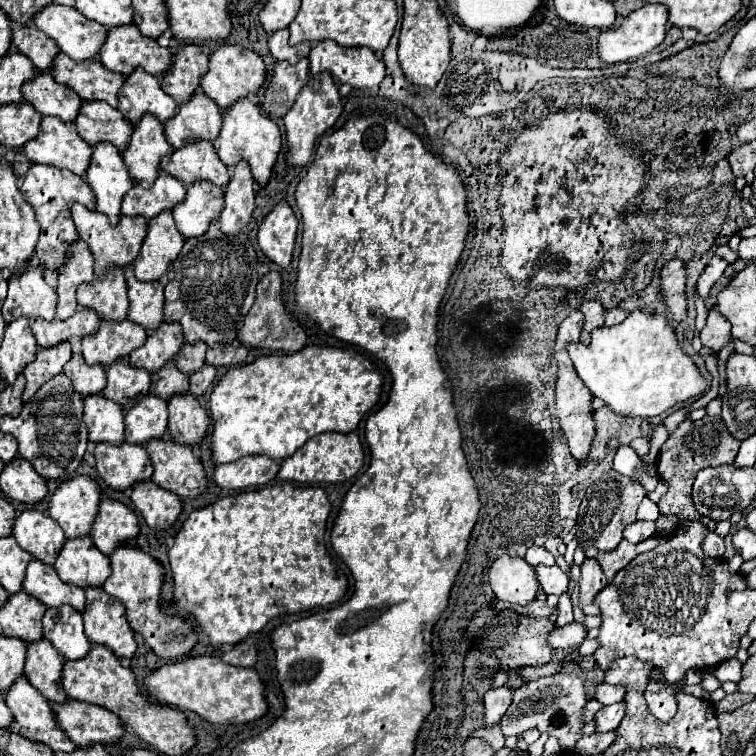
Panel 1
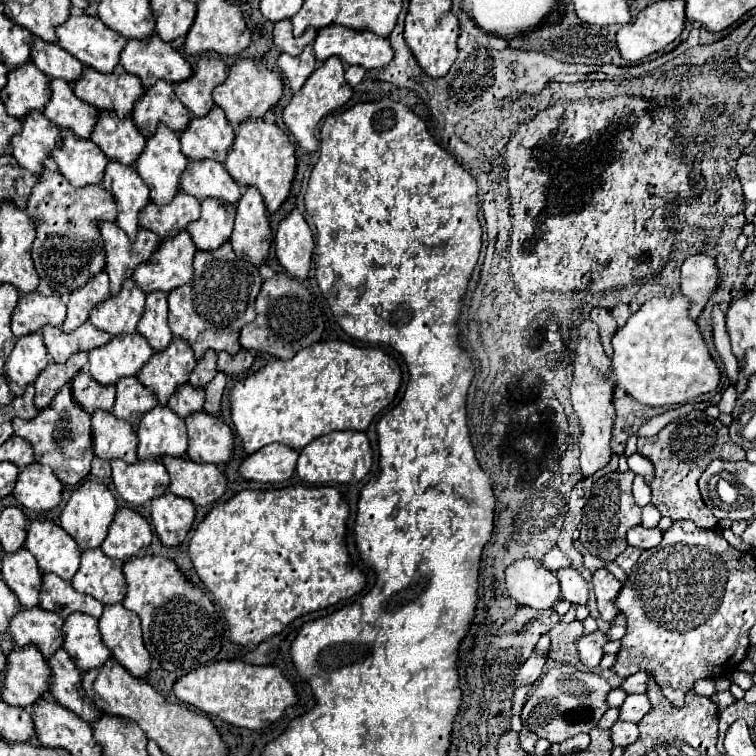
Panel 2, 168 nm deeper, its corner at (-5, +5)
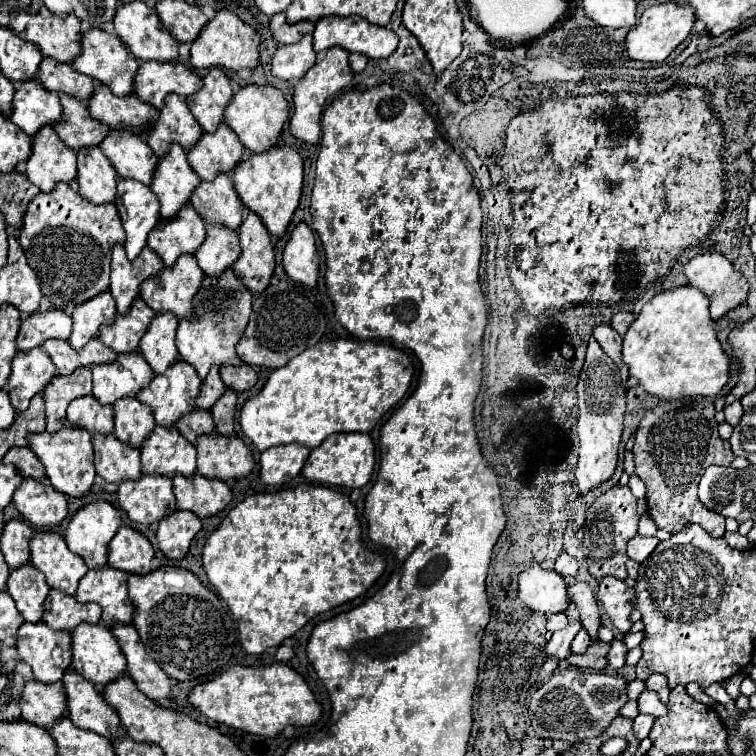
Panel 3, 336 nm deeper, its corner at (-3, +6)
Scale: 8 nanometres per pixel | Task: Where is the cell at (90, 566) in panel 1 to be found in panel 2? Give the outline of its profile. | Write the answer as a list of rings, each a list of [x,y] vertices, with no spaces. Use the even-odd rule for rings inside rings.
[[[99,548],[81,552],[81,566],[71,584],[77,592],[89,594],[103,604],[121,602],[125,596],[123,562],[107,558]]]

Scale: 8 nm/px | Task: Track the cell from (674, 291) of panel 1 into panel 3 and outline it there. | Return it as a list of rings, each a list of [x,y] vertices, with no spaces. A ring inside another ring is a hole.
[[[721,253],[697,255],[685,265],[685,275],[689,279],[689,285],[701,289],[703,293],[709,293],[713,299],[713,319],[719,319],[731,309],[737,309],[749,291],[745,277]]]

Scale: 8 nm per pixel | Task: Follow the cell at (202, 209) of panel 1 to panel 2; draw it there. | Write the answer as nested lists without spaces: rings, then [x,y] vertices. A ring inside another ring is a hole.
[[[207,198],[201,202],[199,220],[191,222],[187,232],[191,234],[199,250],[215,250],[231,236],[233,220],[235,220],[235,206],[215,202],[215,198],[213,200]]]

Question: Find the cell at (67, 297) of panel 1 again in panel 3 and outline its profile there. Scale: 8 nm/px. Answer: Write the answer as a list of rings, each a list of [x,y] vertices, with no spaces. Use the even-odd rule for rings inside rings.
[[[109,291],[93,297],[87,303],[81,303],[73,311],[73,333],[69,337],[69,345],[73,349],[81,349],[93,339],[101,325],[111,325],[115,321],[117,309]]]

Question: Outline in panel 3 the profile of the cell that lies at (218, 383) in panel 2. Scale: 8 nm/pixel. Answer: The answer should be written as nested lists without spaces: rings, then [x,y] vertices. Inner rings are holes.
[[[227,389],[225,395],[217,401],[217,405],[211,409],[217,433],[233,435],[233,431],[235,431],[235,409],[237,409],[237,395],[231,389]]]

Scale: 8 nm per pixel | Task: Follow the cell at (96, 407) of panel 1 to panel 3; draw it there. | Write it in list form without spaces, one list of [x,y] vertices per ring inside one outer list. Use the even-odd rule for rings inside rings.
[[[93,435],[95,447],[95,469],[97,475],[107,483],[119,483],[125,479],[141,477],[139,449],[131,449],[115,435]]]

